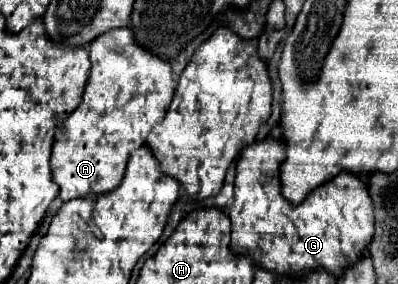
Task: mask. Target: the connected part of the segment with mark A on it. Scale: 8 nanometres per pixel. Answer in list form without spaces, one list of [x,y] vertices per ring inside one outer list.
[[[116,28],[112,32],[106,32],[98,36],[90,48],[90,78],[86,82],[86,90],[82,96],[80,106],[62,122],[64,130],[58,130],[56,142],[52,148],[52,176],[56,184],[60,186],[60,200],[68,202],[74,198],[84,198],[90,194],[106,194],[118,188],[128,158],[134,150],[138,150],[158,120],[166,114],[166,108],[170,106],[170,100],[174,96],[176,88],[176,78],[172,74],[170,64],[166,64],[162,58],[146,52],[140,48],[134,38],[130,28]]]

